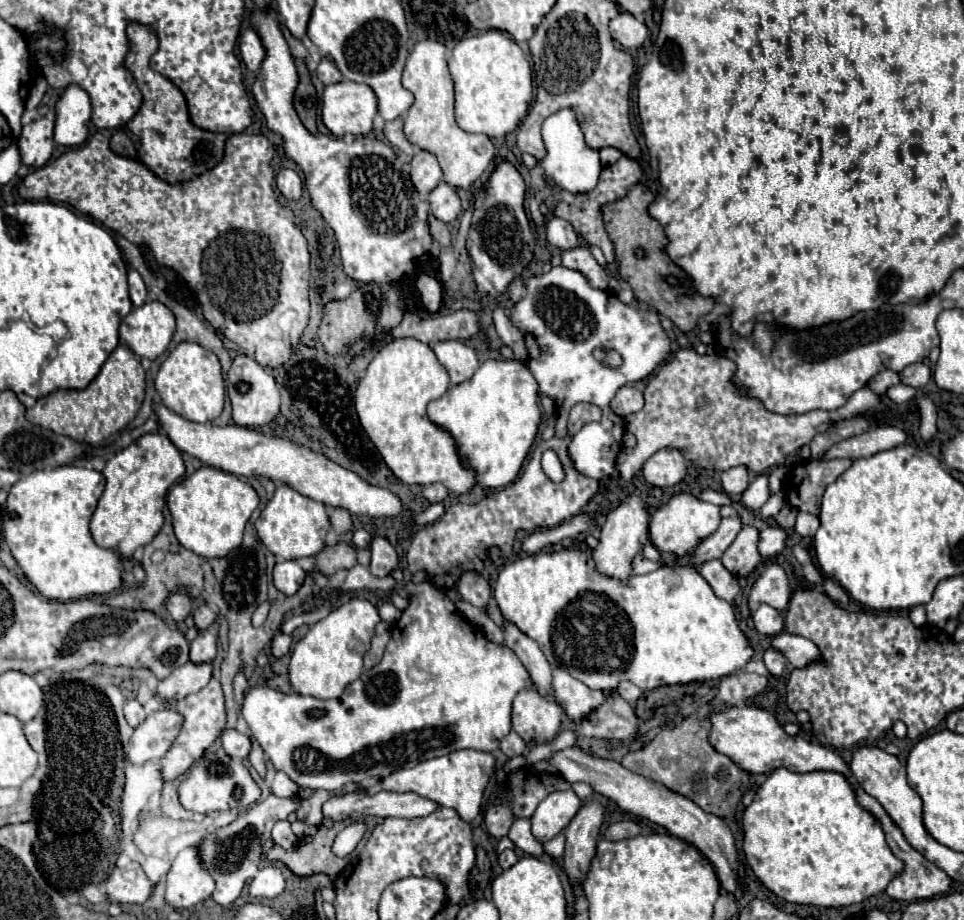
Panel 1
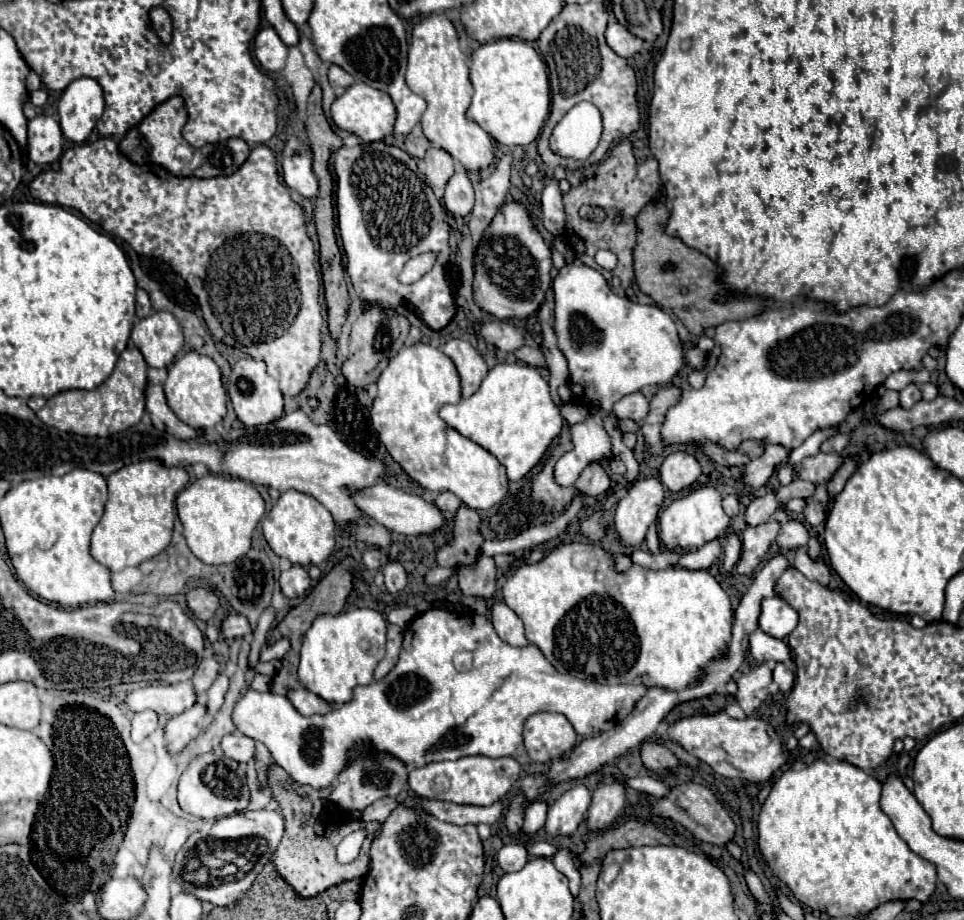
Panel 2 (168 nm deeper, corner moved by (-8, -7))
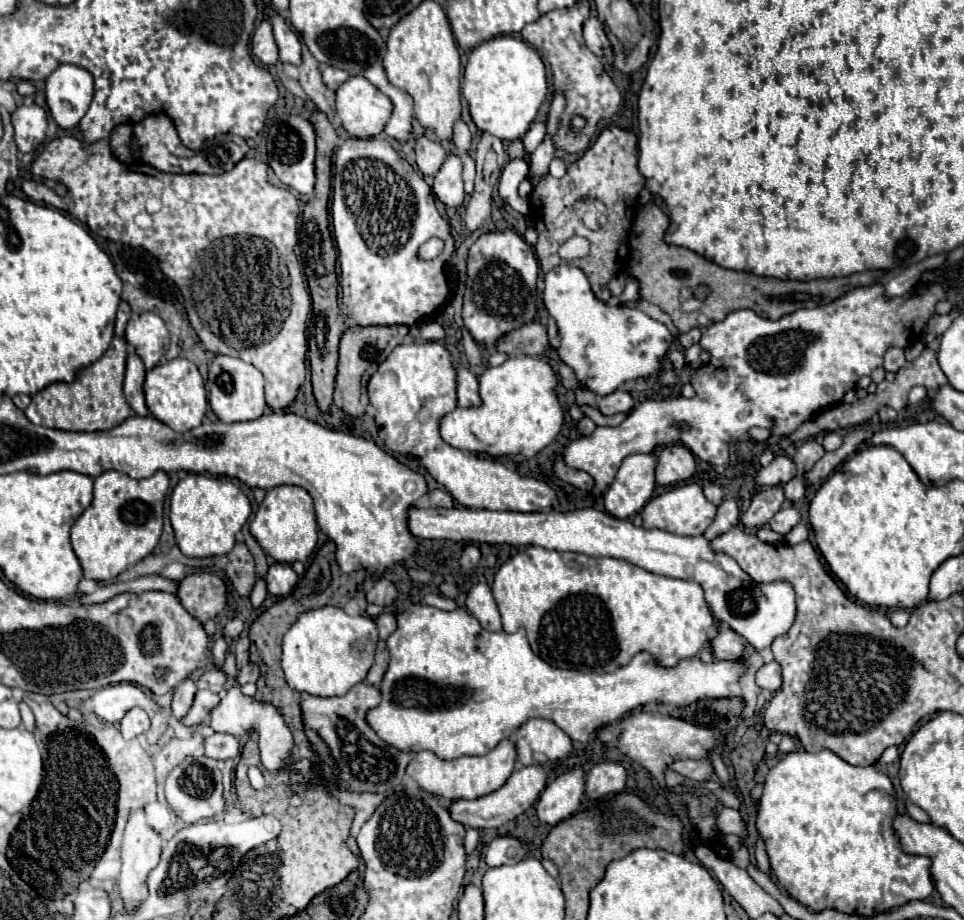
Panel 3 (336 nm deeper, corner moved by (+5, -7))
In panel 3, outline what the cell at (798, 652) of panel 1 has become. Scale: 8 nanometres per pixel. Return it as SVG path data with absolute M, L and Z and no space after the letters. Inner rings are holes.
M720 625L718 631L710 637L712 655L716 659L730 659L730 657L742 657L744 653L744 641L734 633L728 625Z

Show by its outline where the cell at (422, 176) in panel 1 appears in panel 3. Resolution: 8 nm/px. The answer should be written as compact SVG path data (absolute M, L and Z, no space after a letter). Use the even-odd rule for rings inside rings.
M426 135L416 139L414 151L416 151L416 163L422 175L436 175L446 159L446 149L438 141Z

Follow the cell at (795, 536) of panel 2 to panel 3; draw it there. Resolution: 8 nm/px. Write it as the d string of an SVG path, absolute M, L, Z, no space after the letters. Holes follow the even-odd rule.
M782 507L770 521L768 525L780 533L780 535L786 535L794 525L800 523L800 511L794 509L794 507Z

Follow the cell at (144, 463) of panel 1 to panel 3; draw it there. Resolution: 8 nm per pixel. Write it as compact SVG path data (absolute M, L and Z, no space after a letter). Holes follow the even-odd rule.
M104 471L94 479L94 499L72 525L72 549L86 579L108 583L128 565L138 563L156 547L162 533L162 511L168 491L168 475L156 471L146 479L130 479L120 471Z

